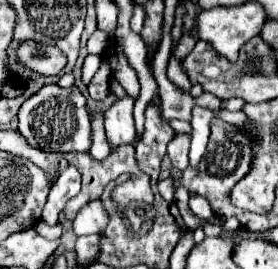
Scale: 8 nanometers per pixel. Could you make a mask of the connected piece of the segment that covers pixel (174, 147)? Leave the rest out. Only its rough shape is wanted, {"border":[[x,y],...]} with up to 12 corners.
{"border":[[176,134],[167,155],[181,171],[189,166],[190,136]]}

